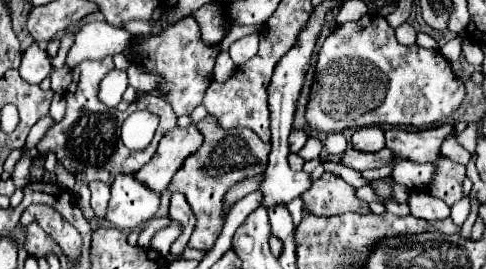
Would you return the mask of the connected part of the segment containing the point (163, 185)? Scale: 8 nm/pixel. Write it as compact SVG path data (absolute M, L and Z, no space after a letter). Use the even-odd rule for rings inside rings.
M191 123L189 127L175 127L159 141L159 149L153 159L141 167L135 177L153 191L165 191L173 175L181 169L189 153L197 153L203 145L203 133Z

